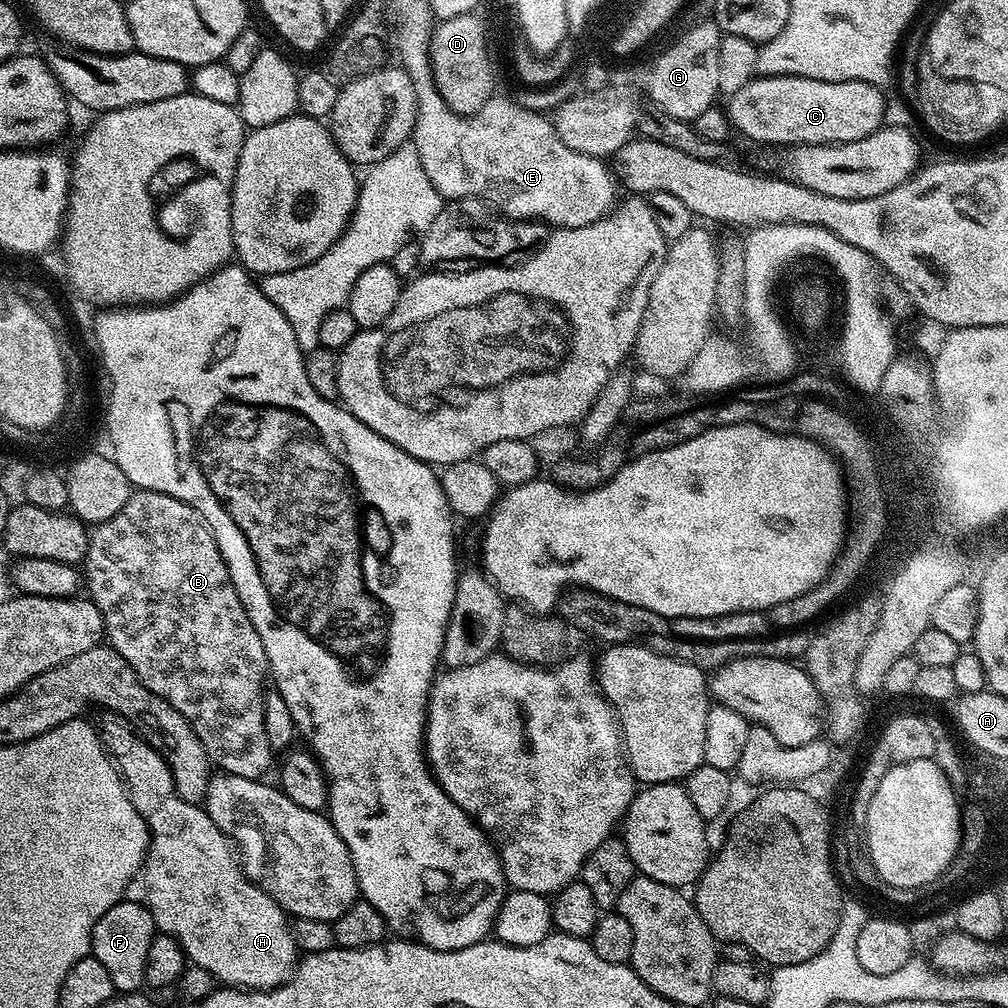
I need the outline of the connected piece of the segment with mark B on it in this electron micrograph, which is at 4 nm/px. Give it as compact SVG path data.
M147 490L133 491L126 506L122 506L122 510L114 518L110 518L104 524L97 524L91 529L88 538L87 564L86 592L88 588L87 595L98 606L98 610L102 610L104 631L110 647L118 654L122 654L122 658L126 658L126 662L132 667L134 674L138 674L138 678L144 683L146 690L166 698L166 702L170 702L170 706L174 706L174 710L178 710L178 714L182 714L182 718L186 718L186 722L190 722L190 726L194 730L194 734L198 734L202 746L206 746L209 760L220 772L229 772L238 778L261 779L265 775L263 772L271 766L272 759L274 759L270 742L266 742L266 722L264 721L264 693L266 691L264 680L266 684L270 676L266 650L262 646L262 638L258 634L258 630L254 630L254 626L238 598L238 590L234 590L232 579L226 570L226 562L216 545L216 539L200 515L190 506L186 506L186 502L178 502L178 498L170 498L170 494Z

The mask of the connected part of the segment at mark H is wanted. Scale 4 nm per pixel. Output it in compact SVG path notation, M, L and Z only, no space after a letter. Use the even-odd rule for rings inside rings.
M115 714L103 718L100 740L120 770L134 810L138 810L148 827L150 839L142 880L144 876L144 888L148 891L146 903L157 929L163 935L176 939L185 957L193 965L208 970L221 985L241 990L267 990L287 982L296 971L298 949L296 934L284 907L248 879L232 841L218 830L208 811L199 804L186 802L186 798L176 793L176 783L168 769L167 759L128 720Z

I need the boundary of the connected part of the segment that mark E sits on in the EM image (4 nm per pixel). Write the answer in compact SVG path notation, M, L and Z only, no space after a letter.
M423 3L420 4L412 4L409 6L408 13L404 16L404 25L396 32L396 48L394 44L394 52L395 55L396 52L400 55L400 60L398 60L399 67L403 68L406 74L410 74L410 82L414 86L416 124L412 128L410 143L418 150L418 158L422 158L422 168L426 170L426 176L430 178L430 182L434 182L434 186L439 190L441 197L447 198L449 201L479 198L489 205L495 206L507 219L539 220L549 226L555 226L556 228L588 228L591 224L598 222L601 218L608 215L609 212L613 211L618 203L618 195L616 196L616 192L618 193L618 181L611 167L609 167L601 157L578 154L578 150L570 150L570 146L566 146L566 142L562 142L562 138L558 138L558 134L554 130L551 119L549 119L547 115L520 108L519 105L516 104L515 99L508 97L507 100L506 97L500 96L500 94L493 95L492 98L472 116L460 116L443 101L442 94L436 89L435 80L432 77L431 54L429 52L429 40L432 37L434 17Z

